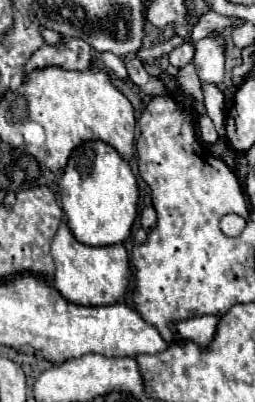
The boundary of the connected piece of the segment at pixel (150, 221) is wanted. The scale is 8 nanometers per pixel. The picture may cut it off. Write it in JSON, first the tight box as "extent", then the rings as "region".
{"extent":[140,207,156,233],"region":[[[144,207],[142,215],[140,215],[140,221],[142,221],[142,227],[146,233],[150,233],[154,227],[156,227],[156,211],[152,207]]]}

